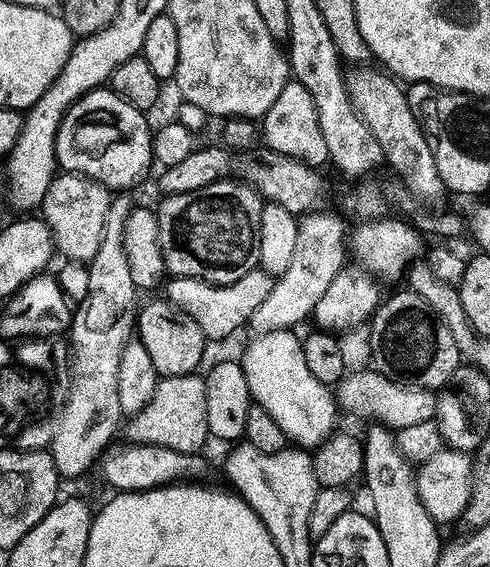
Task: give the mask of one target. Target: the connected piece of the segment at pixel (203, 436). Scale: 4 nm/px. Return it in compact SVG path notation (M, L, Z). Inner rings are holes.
M198 372L160 377L153 399L149 399L141 411L130 414L125 433L126 429L126 440L136 445L160 445L177 455L191 455L202 450L199 448L209 441L204 378Z

